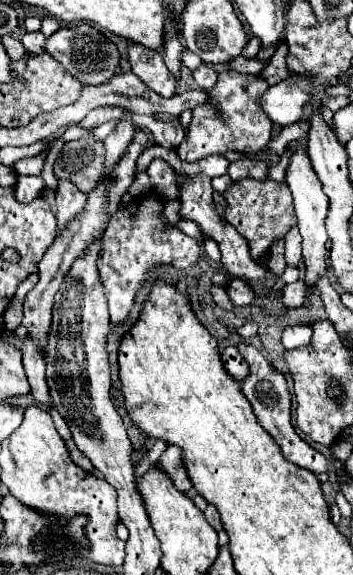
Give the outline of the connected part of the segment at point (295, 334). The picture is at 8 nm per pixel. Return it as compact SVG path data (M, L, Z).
M296 325L296 327L284 327L282 333L282 345L290 351L290 349L298 349L308 345L312 339L312 327L308 325Z

